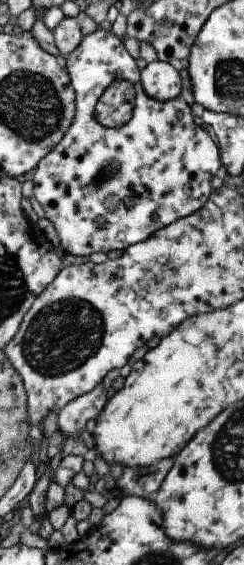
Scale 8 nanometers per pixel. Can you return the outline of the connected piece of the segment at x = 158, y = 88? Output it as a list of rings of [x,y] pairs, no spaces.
[[[161,60],[148,63],[140,71],[140,78],[145,93],[160,102],[180,98],[181,75],[174,63]]]

